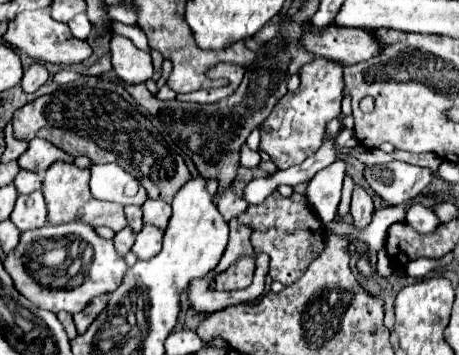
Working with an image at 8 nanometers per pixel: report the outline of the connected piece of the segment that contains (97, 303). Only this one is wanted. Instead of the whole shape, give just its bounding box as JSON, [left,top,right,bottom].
[73,294,108,334]

